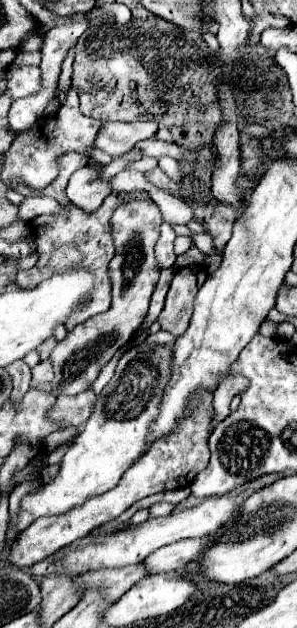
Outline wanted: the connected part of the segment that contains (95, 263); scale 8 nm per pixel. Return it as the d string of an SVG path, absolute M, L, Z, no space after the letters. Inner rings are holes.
M67 154L61 158L61 172L59 176L55 178L55 182L51 182L45 190L41 190L39 194L41 196L51 196L55 198L59 204L67 206L69 208L69 214L63 214L63 216L37 216L35 220L31 220L31 228L33 228L33 234L37 238L37 254L39 254L39 260L33 268L29 270L19 270L17 274L17 286L19 288L33 288L37 286L41 280L53 276L57 272L57 268L71 268L71 266L91 266L95 268L97 272L97 284L95 284L95 290L93 294L89 296L89 300L83 304L83 308L79 312L75 312L65 328L71 330L75 324L81 324L85 318L91 318L93 314L99 314L99 312L105 312L109 310L111 306L111 280L109 280L109 260L113 258L113 252L115 252L115 244L113 244L113 236L111 236L111 226L109 226L109 220L111 220L111 214L115 212L115 208L119 204L123 204L127 198L125 196L109 196L105 198L105 204L101 206L101 210L95 210L95 212L85 212L77 206L73 206L65 194L63 194L63 188L69 180L69 176L73 174L73 170L81 168L85 164L85 158L79 156L79 154Z

